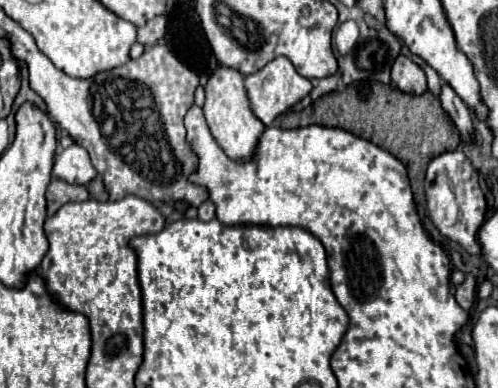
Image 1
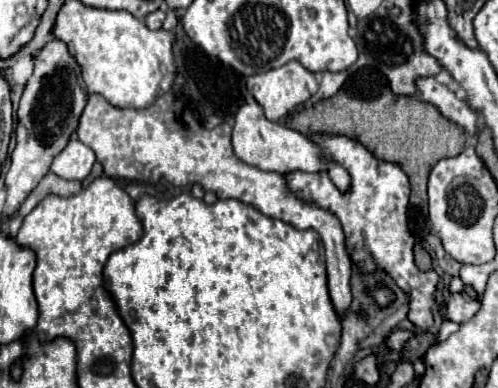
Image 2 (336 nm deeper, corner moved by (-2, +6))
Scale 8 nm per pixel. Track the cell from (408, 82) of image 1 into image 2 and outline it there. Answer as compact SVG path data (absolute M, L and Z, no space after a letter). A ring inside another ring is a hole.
M433 76L417 78L415 84L417 84L417 92L419 92L421 100L437 106L445 118L459 124L467 134L475 134L477 114L475 114L475 110L471 110L471 106L467 102L459 100L445 84L439 84Z

